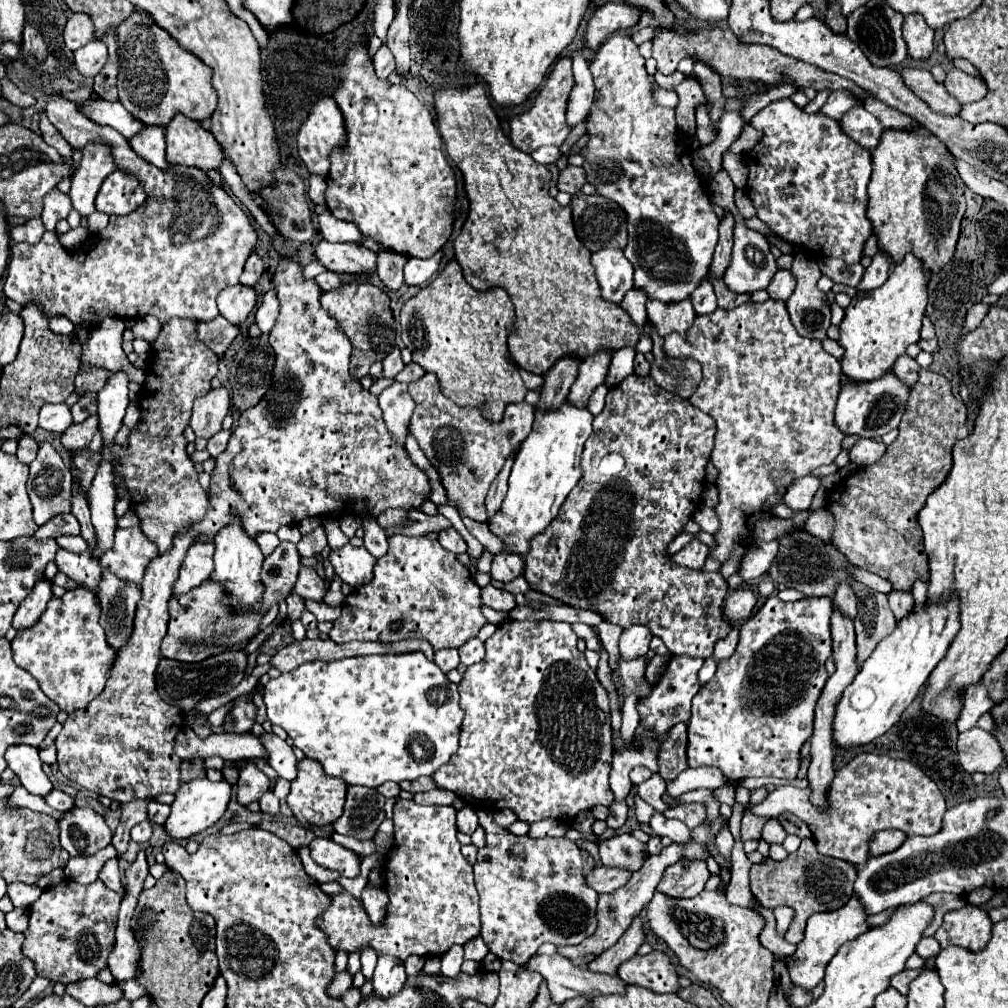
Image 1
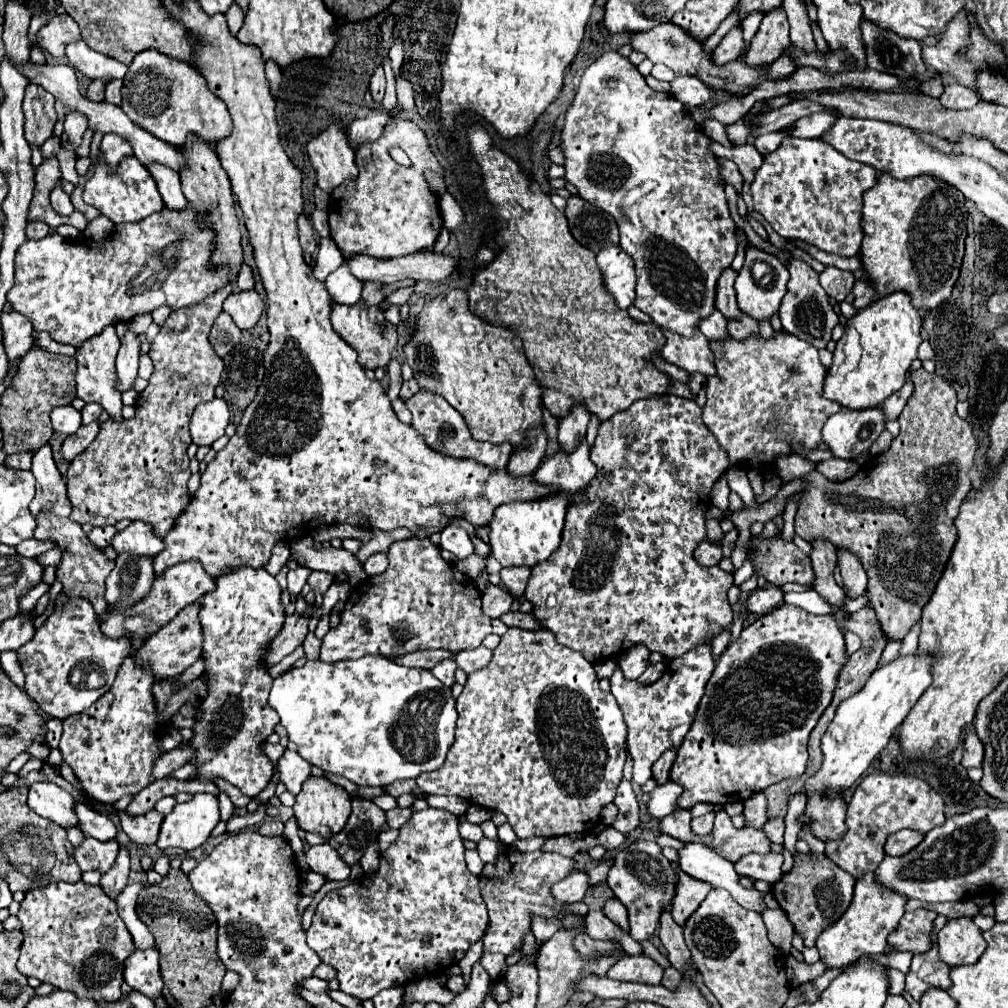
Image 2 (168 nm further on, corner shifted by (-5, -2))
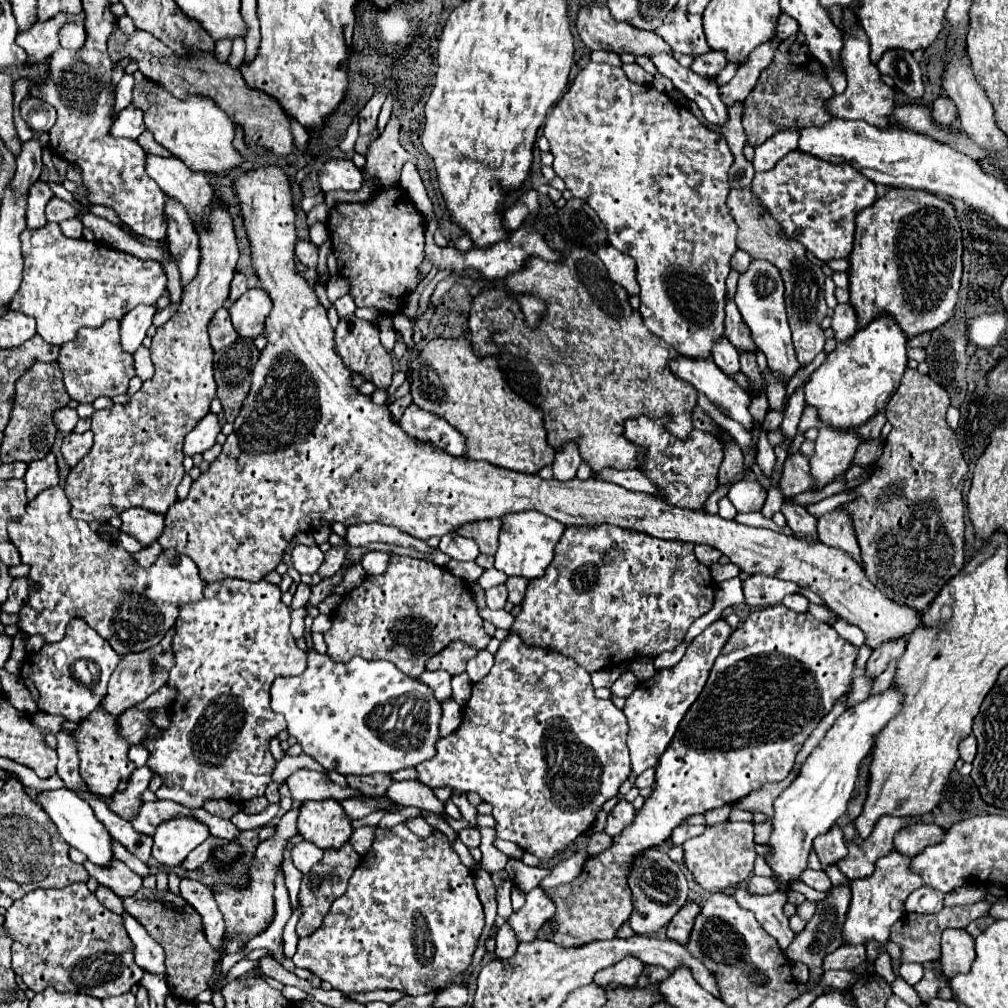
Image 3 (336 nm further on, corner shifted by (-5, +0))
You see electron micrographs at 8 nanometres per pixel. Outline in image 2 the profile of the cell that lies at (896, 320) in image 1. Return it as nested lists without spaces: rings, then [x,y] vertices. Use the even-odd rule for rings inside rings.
[[[893,291],[891,295],[885,295],[869,307],[857,311],[847,321],[845,337],[837,341],[833,365],[825,377],[823,395],[849,409],[865,409],[883,403],[903,385],[905,373],[917,357],[917,349],[923,341],[921,325],[921,311],[913,307],[911,295],[905,291]]]

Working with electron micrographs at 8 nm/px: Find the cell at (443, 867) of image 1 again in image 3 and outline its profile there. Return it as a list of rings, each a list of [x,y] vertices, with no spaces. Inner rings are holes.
[[[395,825],[391,829],[377,827],[375,835],[371,849],[349,881],[347,893],[331,905],[313,935],[299,939],[297,953],[291,961],[295,967],[309,969],[321,981],[329,981],[333,989],[341,993],[397,989],[417,997],[441,991],[449,985],[467,985],[467,971],[485,927],[473,871],[459,861],[459,855],[451,849],[441,831],[421,839],[405,825]]]

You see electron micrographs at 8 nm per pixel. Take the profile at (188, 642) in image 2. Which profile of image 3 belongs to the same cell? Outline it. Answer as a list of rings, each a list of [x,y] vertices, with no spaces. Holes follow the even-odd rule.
[[[173,629],[165,635],[165,639],[157,647],[151,647],[141,653],[129,653],[119,661],[117,669],[113,671],[113,675],[109,679],[109,693],[101,703],[105,713],[119,717],[125,709],[137,705],[139,701],[147,699],[151,693],[155,693],[157,689],[161,689],[165,685],[165,681],[169,677],[169,669],[173,667],[173,651],[171,651],[169,637],[173,637]]]

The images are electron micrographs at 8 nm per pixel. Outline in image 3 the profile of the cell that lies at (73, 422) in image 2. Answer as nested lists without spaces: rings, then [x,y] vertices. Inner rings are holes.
[[[71,407],[59,409],[59,411],[53,415],[53,419],[55,419],[55,425],[57,425],[57,429],[59,429],[61,433],[71,433],[73,427],[75,427],[75,423],[79,421],[75,409],[71,409]]]

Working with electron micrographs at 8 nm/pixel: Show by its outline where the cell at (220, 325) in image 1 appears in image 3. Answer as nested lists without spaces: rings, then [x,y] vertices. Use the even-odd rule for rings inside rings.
[[[221,307],[213,315],[213,319],[209,323],[209,339],[211,339],[213,349],[225,349],[231,343],[235,343],[237,333],[235,333],[231,321],[229,321],[229,311],[225,307]]]

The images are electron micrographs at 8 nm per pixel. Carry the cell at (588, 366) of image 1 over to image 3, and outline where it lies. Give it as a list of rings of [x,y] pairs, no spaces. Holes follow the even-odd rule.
[[[575,443],[565,445],[563,451],[559,451],[555,455],[555,463],[553,463],[553,479],[557,481],[569,481],[575,477],[577,469],[581,465],[581,455],[577,451]]]

